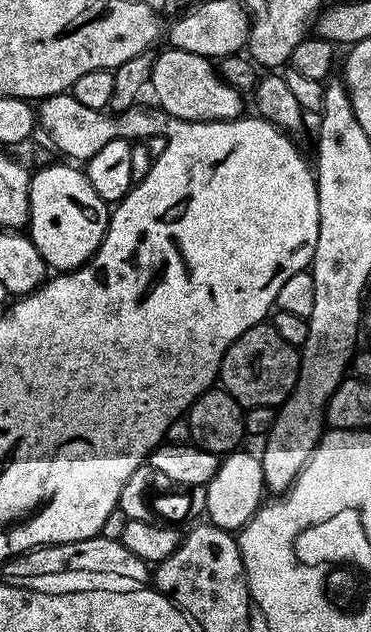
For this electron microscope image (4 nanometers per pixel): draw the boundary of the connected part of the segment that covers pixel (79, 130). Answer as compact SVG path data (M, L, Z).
M70 92L60 93L48 96L39 103L37 119L41 131L44 130L51 142L66 155L63 157L74 162L87 162L110 141L123 139L129 142L144 142L150 137L168 138L176 124L184 124L187 121L176 118L159 106L152 104L148 106L144 103L137 102L128 107L126 111L108 115L101 109L83 105Z

